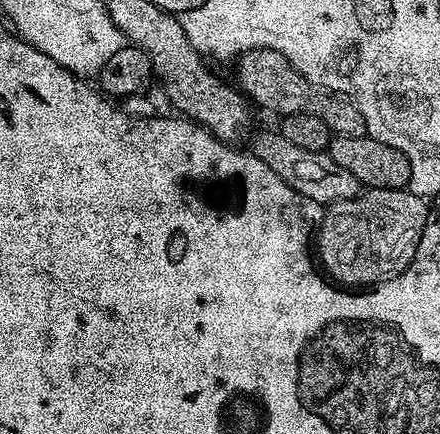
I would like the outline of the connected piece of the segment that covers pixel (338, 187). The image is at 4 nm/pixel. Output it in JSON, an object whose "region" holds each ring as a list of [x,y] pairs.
{"region":[[[277,131],[262,132],[254,140],[252,154],[264,162],[264,166],[271,168],[285,184],[292,186],[300,194],[312,198],[312,202],[329,206],[341,200],[351,200],[360,195],[360,185],[348,170],[343,170],[338,163],[332,162],[329,151],[312,153],[302,150],[295,143],[288,142],[287,138]]]}

